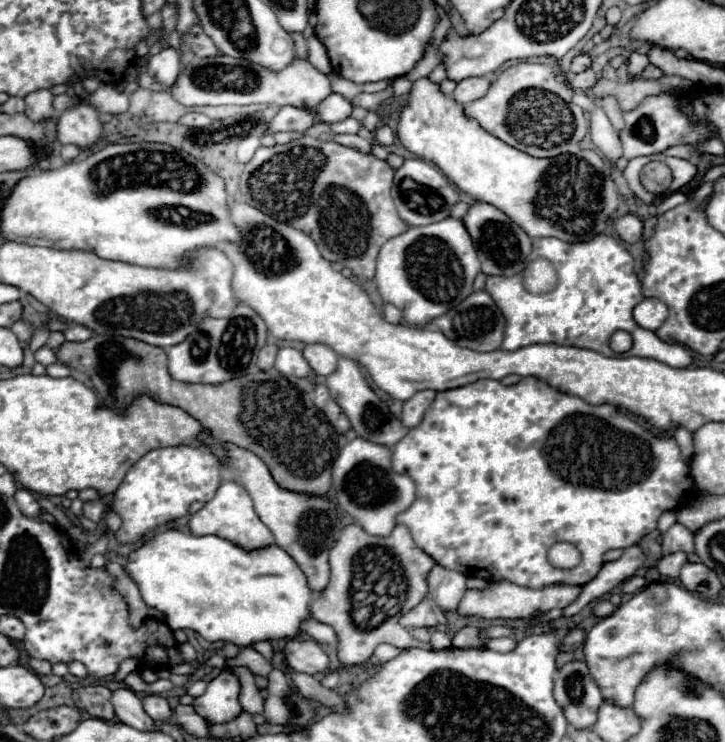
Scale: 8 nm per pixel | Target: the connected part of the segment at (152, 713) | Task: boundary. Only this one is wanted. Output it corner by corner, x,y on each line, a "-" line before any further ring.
145,695
143,707
145,707
145,713
147,713
153,721
165,721
165,719
169,719
171,713
173,713
173,709
169,707
167,699
161,697
161,695

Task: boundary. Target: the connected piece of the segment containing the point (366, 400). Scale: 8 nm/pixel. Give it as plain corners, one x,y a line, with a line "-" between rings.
341,357
335,373
331,373
327,377
327,389
329,393
335,397
335,401
339,403
339,407
345,411
345,415
351,421
353,431
357,433
357,437
361,439
369,439
371,443
383,445
383,447
393,447
399,439
403,439
407,435
407,427
403,425
401,419
397,419
383,403
381,399
375,395
375,391
369,387
365,375
361,373
361,367
347,357

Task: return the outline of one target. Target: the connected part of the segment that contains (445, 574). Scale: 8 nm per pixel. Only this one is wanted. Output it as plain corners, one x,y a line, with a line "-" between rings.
435,565
433,571
427,577
429,593
427,597
401,615
401,625
409,631
417,627
429,627
429,625
439,625
439,615
445,615
449,611
455,611
465,595
465,577
457,571
445,569

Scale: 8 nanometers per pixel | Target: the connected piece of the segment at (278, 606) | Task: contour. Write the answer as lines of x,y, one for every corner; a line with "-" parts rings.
167,529
131,553
125,569
139,585
143,601
149,607
159,609
167,617
165,623
173,631
191,629
207,641
229,641
239,647
251,647
259,641
275,639
289,641
299,637
303,621
311,619
311,589
307,585
307,577
299,565
277,545
245,551
239,545
215,535
195,537
191,533
187,535
177,529

